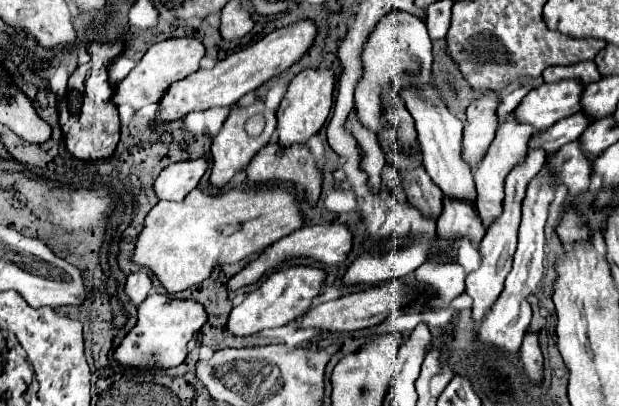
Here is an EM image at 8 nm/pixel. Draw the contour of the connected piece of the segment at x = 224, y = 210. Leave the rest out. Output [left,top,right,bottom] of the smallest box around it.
[131,185,301,295]

